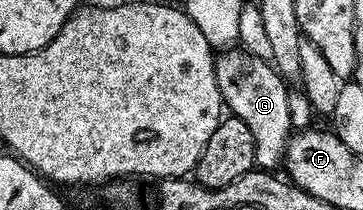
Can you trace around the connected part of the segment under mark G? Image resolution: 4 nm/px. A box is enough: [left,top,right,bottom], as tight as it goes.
[214,47,292,170]

